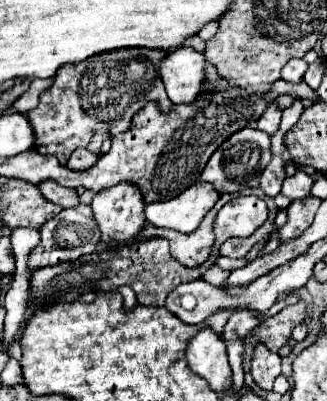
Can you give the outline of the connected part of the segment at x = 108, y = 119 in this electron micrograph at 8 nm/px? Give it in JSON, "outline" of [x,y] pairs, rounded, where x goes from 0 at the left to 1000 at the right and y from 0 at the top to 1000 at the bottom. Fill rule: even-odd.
{"outline":[[[394,120],[394,125],[346,125],[321,135],[297,135],[284,145],[266,145],[260,155],[235,165],[187,165],[174,175],[162,209],[150,224],[125,234],[119,264],[89,274],[76,289],[101,319],[107,334],[107,374],[119,384],[162,384],[193,414],[205,409],[211,389],[235,369],[266,369],[291,384],[303,384],[303,369],[321,344],[346,344],[370,329],[382,329],[401,314],[407,284],[419,284],[456,249],[486,254],[492,274],[523,274],[523,249],[511,244],[505,214],[486,190],[486,160],[511,135],[492,125],[431,125],[431,120]]]}

